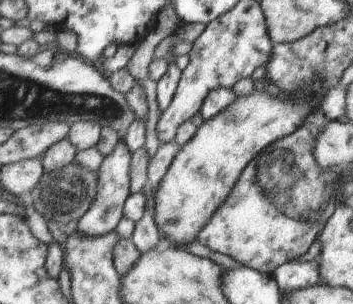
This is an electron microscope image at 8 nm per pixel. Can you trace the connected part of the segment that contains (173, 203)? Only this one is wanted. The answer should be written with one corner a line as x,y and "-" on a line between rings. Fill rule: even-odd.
312,77
308,85
296,91
276,90
267,84
257,85
249,95
236,97
232,103
228,103
228,107
224,107
210,119
204,119
200,127
195,130
194,136
190,137
172,159
154,192
154,223
158,234
164,237
164,240
161,239
161,245
184,250
184,245
197,240
198,233
206,226
206,221
210,221
210,217
214,216
222,201
225,201
232,192
241,173
253,161
256,154
274,141
289,136
294,129
300,128
312,111
312,107
317,107
324,99
324,93
326,91
322,91
322,83
318,77

